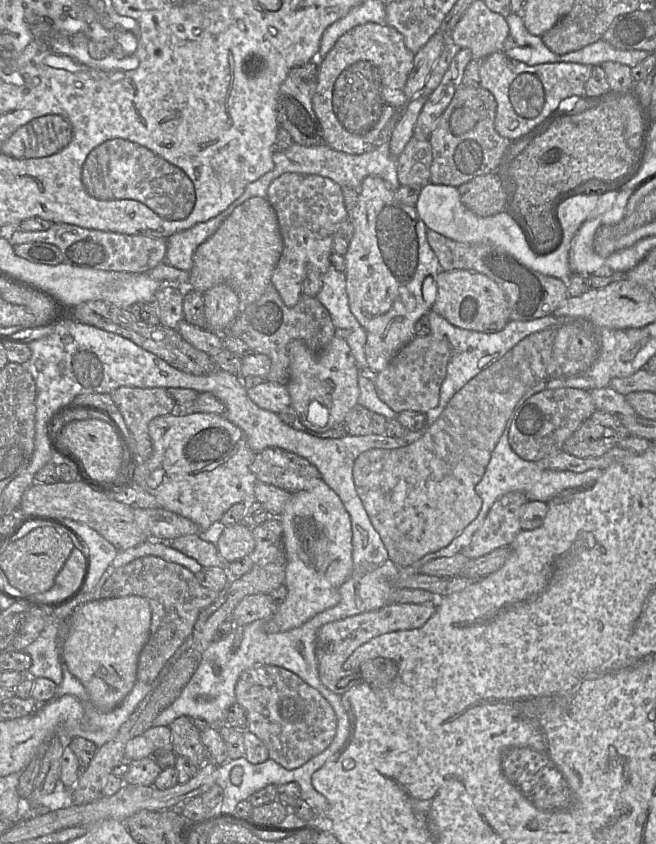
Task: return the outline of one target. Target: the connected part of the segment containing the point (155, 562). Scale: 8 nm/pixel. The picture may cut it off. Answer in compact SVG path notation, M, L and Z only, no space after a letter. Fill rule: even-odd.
M155 556L138 558L115 570L102 586L100 599L140 596L148 600L151 608L150 634L139 655L137 681L157 683L163 668L191 635L199 614L218 595L219 592L200 585L187 568Z

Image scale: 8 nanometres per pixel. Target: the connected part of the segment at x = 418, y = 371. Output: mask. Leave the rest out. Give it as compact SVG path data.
M415 336L398 352L387 368L377 373L375 384L378 397L396 413L427 413L439 403L441 385L451 356L452 347L444 337Z

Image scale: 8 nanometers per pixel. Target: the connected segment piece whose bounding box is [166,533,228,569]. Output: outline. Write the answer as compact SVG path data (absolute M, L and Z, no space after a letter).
M202 533L184 535L169 541L169 546L195 559L204 568L226 568L227 564L220 556L216 545Z

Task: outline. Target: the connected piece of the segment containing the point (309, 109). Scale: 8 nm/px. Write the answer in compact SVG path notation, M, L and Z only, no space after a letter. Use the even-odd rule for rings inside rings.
M319 60L294 67L279 87L276 101L277 123L286 130L294 143L314 147L324 144L323 131L313 110L312 98L317 85Z

